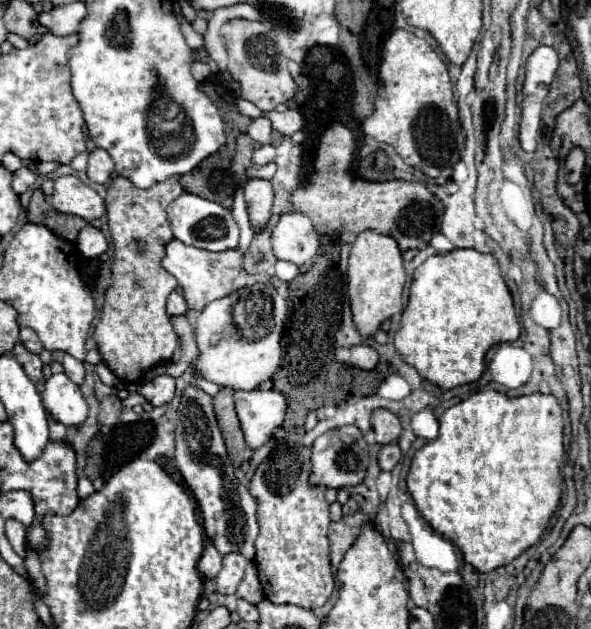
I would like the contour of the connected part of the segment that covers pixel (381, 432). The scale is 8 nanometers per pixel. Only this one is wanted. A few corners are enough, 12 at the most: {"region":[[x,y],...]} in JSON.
{"region":[[387,409],[371,417],[377,443],[395,443],[401,435],[401,421]]}

